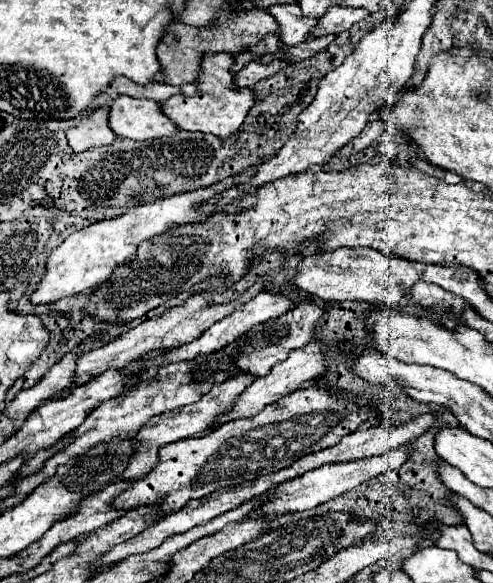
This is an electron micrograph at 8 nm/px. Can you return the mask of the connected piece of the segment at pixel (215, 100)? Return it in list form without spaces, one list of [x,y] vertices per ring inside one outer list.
[[[205,54],[201,60],[201,74],[197,80],[199,86],[199,94],[193,98],[187,98],[183,94],[173,96],[165,102],[161,102],[163,112],[173,118],[173,122],[181,128],[181,130],[189,130],[189,132],[205,132],[205,134],[215,134],[219,138],[227,138],[231,136],[235,130],[241,128],[245,116],[249,114],[249,110],[255,104],[255,94],[251,88],[239,88],[233,86],[233,74],[231,74],[231,66],[235,64],[235,58],[231,54]]]

